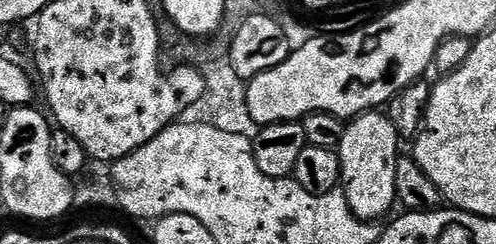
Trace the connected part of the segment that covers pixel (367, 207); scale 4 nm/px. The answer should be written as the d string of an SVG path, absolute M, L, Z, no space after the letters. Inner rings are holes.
M382 112L359 114L347 125L338 145L338 159L342 169L340 189L346 195L348 208L360 220L377 223L396 206L396 164L400 135L393 120Z

